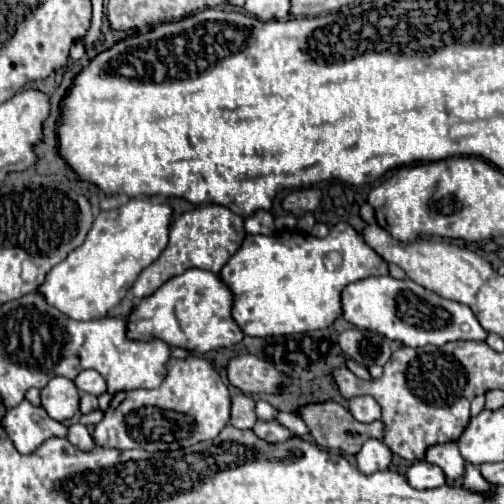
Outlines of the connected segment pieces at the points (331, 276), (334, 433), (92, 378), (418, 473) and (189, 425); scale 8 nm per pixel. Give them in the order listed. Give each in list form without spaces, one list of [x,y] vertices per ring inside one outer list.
[[[344,221],[336,223],[324,239],[298,231],[278,231],[268,237],[246,235],[240,251],[220,271],[236,295],[232,315],[250,337],[326,329],[342,317],[344,287],[380,275],[388,275],[388,263]]]
[[[322,403],[322,405],[308,405],[302,409],[302,419],[306,421],[306,425],[310,427],[310,433],[314,437],[314,441],[324,447],[324,449],[340,449],[342,453],[346,453],[348,457],[354,457],[362,445],[368,439],[382,439],[384,437],[384,425],[382,421],[376,423],[358,423],[350,411],[346,411],[342,405],[338,403]]]
[[[80,371],[78,377],[74,379],[74,385],[84,391],[84,393],[92,393],[92,395],[100,395],[106,391],[106,381],[102,379],[100,373],[96,371]]]
[[[418,461],[408,469],[408,483],[416,489],[436,489],[446,485],[446,475],[438,465],[432,465],[428,461]]]
[[[186,357],[186,359],[170,359],[166,363],[166,377],[160,389],[134,389],[128,393],[116,393],[110,401],[104,419],[94,429],[94,443],[100,447],[114,449],[144,449],[144,451],[172,451],[180,447],[190,447],[200,441],[214,439],[230,419],[230,391],[222,383],[220,375],[206,359]]]

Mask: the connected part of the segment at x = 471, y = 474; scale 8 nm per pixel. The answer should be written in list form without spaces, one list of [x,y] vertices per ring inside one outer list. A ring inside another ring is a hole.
[[[466,463],[466,475],[464,475],[464,487],[468,487],[470,491],[480,491],[480,493],[488,493],[490,491],[490,483],[482,477],[480,469],[472,463]]]

